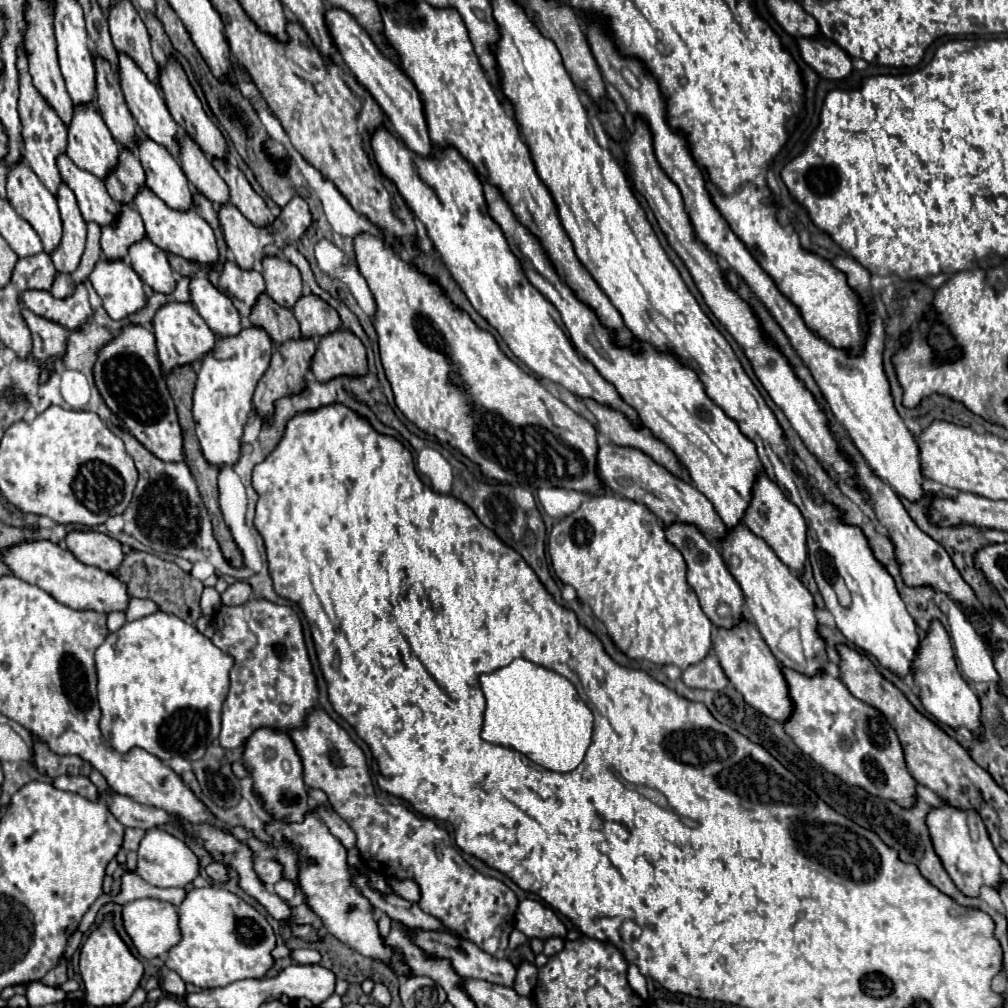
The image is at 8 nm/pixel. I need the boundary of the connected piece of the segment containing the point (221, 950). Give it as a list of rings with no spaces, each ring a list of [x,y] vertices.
[[[196,888],[188,892],[186,900],[178,908],[182,940],[170,950],[166,966],[174,970],[184,982],[190,982],[198,988],[222,988],[236,980],[244,978],[264,978],[266,972],[274,966],[272,950],[276,948],[276,936],[268,920],[250,904],[246,904],[236,894],[224,888]]]

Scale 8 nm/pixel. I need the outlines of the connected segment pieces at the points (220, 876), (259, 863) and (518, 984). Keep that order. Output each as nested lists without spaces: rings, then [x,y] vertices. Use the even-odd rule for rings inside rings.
[[[220,862],[210,864],[210,866],[206,868],[206,872],[208,872],[208,876],[210,876],[214,882],[228,882],[228,880],[230,880],[228,868],[226,868],[224,864],[220,864]]]
[[[262,854],[254,860],[254,872],[260,878],[260,882],[270,890],[282,876],[282,868],[278,862],[274,862],[268,854]]]
[[[524,962],[518,968],[516,980],[514,980],[514,990],[520,996],[532,996],[532,990],[536,986],[536,980],[538,980],[538,968],[534,964],[530,964],[530,962]]]

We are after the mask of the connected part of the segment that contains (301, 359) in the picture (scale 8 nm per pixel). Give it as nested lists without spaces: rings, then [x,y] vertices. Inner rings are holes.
[[[298,338],[298,340],[286,340],[284,344],[274,346],[270,366],[264,372],[264,376],[258,380],[258,386],[254,392],[254,408],[264,416],[266,422],[270,422],[270,418],[272,418],[274,400],[300,392],[300,388],[304,388],[304,376],[310,370],[312,356],[316,352],[316,342],[318,342],[316,338]]]

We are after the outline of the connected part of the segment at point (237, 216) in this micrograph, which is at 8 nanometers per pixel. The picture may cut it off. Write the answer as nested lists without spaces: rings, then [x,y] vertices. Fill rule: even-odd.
[[[292,198],[280,212],[280,216],[268,224],[268,226],[254,226],[236,206],[232,204],[222,204],[220,210],[218,210],[218,218],[220,218],[220,226],[222,226],[222,232],[224,232],[224,240],[226,240],[226,246],[230,250],[230,256],[236,260],[236,264],[240,268],[246,268],[250,270],[254,260],[262,260],[266,256],[272,256],[272,254],[278,254],[286,244],[294,244],[298,242],[298,238],[306,232],[306,228],[310,226],[312,222],[312,216],[310,216],[310,210],[308,210],[308,204],[302,200],[302,198]]]

